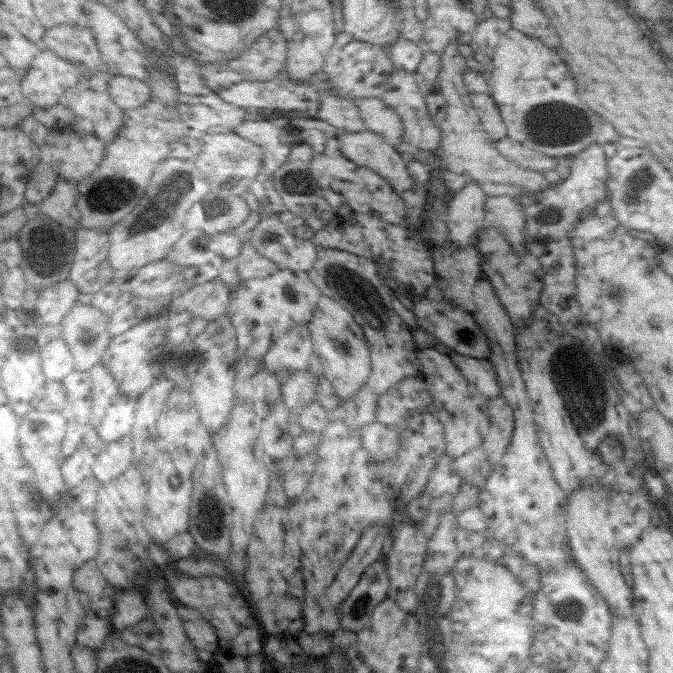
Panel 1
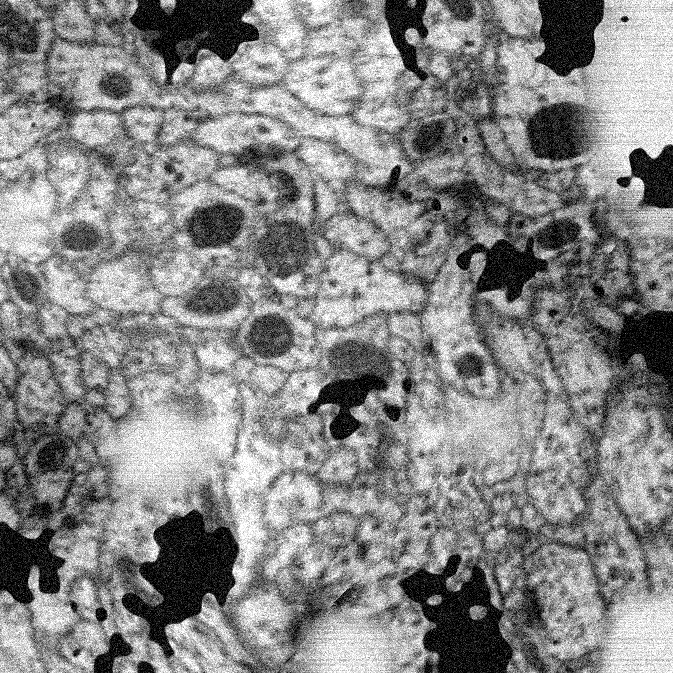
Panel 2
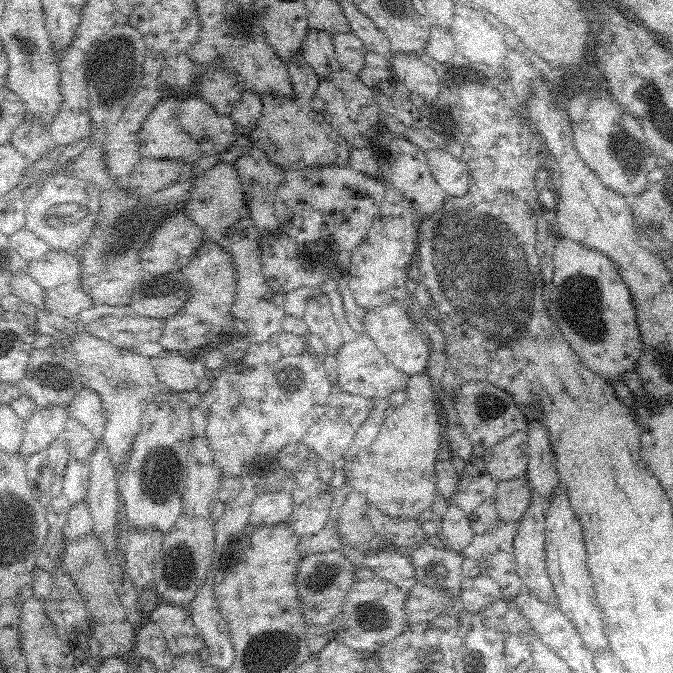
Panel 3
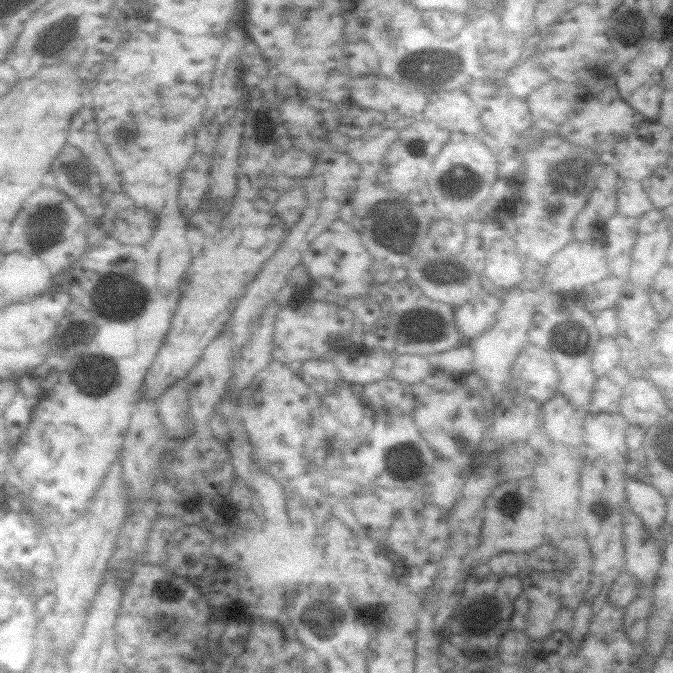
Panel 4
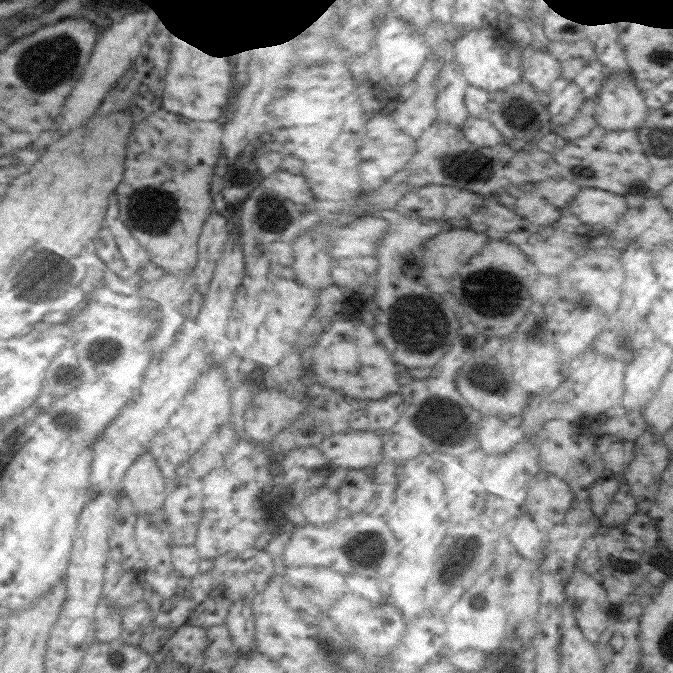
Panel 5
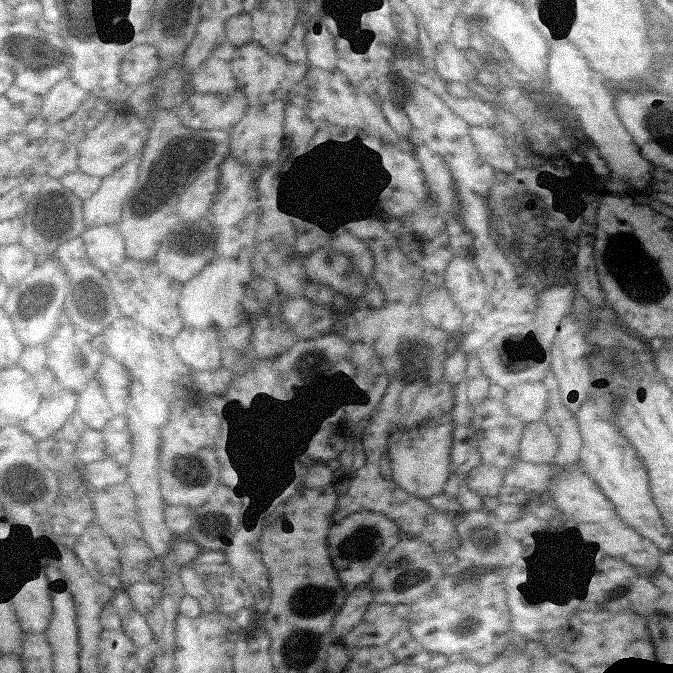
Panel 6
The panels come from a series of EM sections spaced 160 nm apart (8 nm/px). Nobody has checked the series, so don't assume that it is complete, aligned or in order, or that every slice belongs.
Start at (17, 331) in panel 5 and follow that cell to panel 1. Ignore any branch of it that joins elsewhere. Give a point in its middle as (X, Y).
(646, 200)

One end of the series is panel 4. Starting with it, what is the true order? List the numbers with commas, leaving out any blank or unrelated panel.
4, 5, 2, 1, 6, 3

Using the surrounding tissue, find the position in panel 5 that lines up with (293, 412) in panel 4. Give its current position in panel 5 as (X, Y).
(259, 490)

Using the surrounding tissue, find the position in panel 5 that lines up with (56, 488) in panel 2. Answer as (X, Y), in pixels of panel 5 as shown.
(605, 590)

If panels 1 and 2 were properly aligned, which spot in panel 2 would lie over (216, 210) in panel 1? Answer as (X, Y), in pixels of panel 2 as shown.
(213, 301)

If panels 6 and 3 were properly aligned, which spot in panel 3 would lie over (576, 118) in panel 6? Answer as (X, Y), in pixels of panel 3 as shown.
(540, 146)

